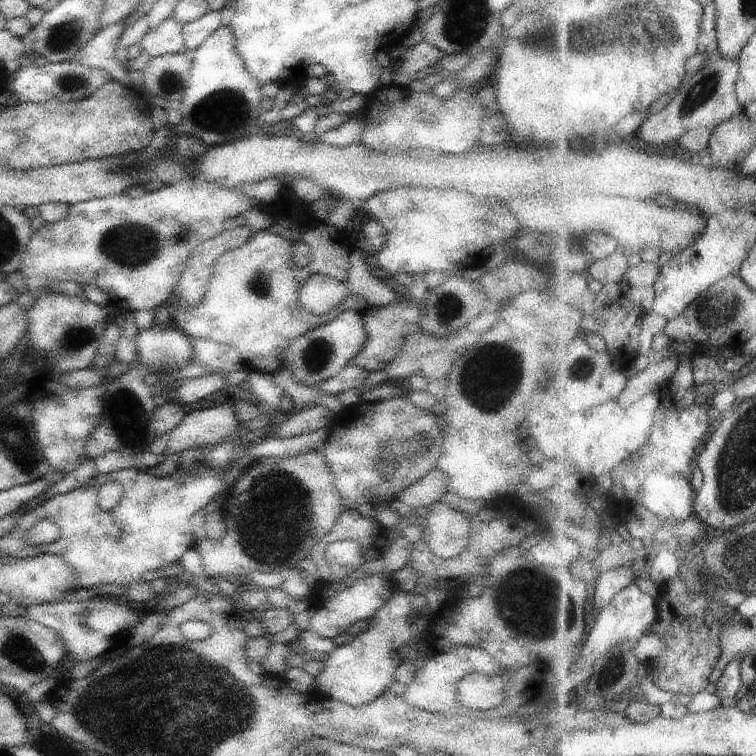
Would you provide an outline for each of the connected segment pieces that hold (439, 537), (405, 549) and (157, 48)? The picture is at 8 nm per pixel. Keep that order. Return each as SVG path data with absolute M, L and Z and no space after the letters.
M442 501L429 507L424 528L430 550L440 558L456 558L469 544L471 520L468 514Z
M400 534L393 545L390 546L390 550L384 558L380 557L374 562L366 564L366 570L368 572L383 572L384 576L393 578L398 570L402 570L410 562L413 546L413 542L410 542L403 534Z
M171 14L162 24L146 32L137 51L146 51L151 58L164 54L184 54L188 48L183 39L183 28L184 24Z

